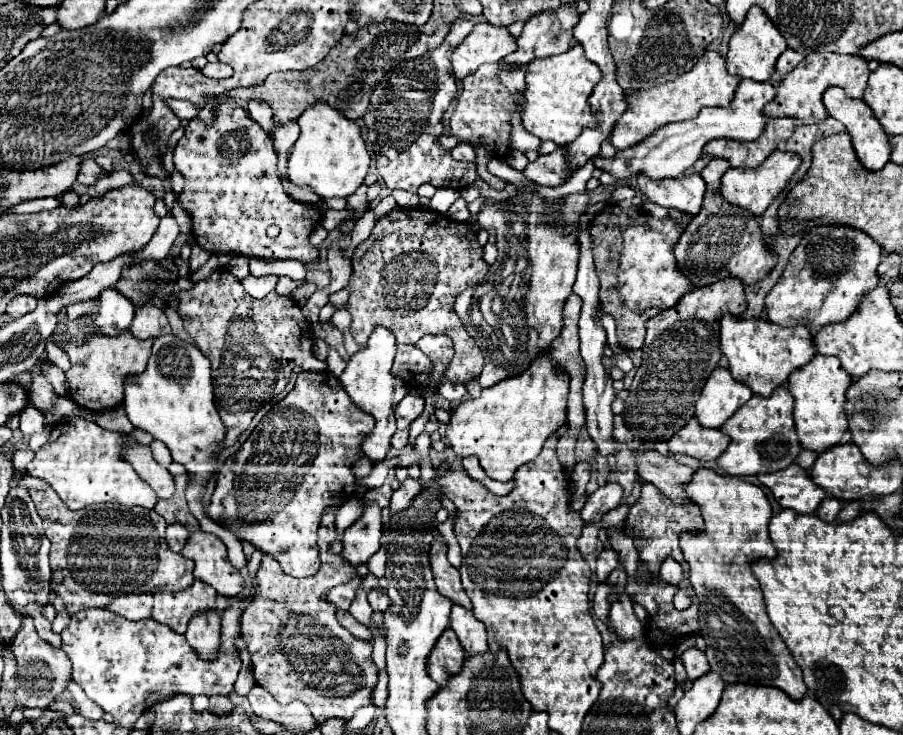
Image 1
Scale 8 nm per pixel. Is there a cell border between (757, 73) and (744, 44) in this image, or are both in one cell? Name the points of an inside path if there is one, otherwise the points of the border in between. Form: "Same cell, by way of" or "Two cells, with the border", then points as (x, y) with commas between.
Same cell, by way of (750, 59)

